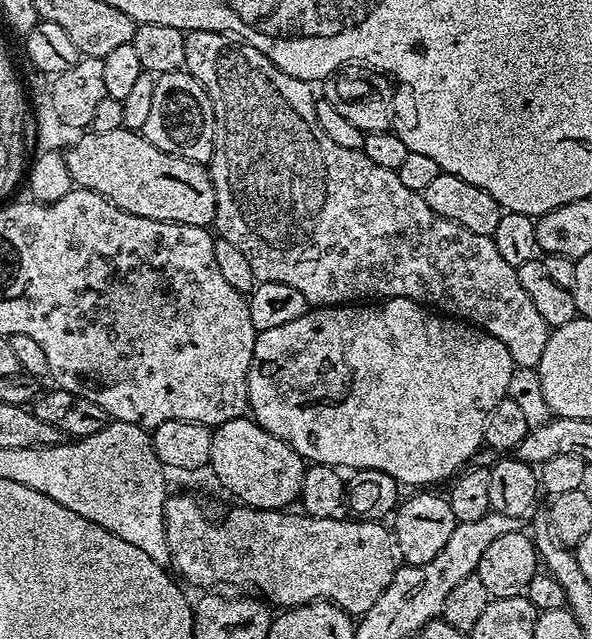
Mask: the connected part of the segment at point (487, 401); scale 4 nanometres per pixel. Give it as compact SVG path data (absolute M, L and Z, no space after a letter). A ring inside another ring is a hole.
M388 299L381 305L314 307L313 309L307 309L304 317L299 317L298 320L292 321L288 325L280 325L276 329L257 332L254 340L254 352L252 353L252 365L248 372L248 397L246 398L246 402L248 404L249 414L252 416L254 422L260 424L270 435L275 435L276 438L283 439L285 443L289 443L290 448L302 456L303 460L309 461L310 463L323 463L329 467L337 467L339 469L357 469L359 471L363 471L364 469L380 469L384 473L388 473L400 485L406 486L407 483L408 486L414 487L410 489L422 489L427 485L434 485L430 483L444 482L443 484L445 484L451 477L457 476L477 456L484 443L484 425L488 421L492 409L496 409L496 405L501 399L507 398L509 391L506 390L509 389L510 382L514 379L514 374L516 374L516 368L512 357L508 353L508 349L504 349L504 345L500 341L496 341L496 337L492 337L487 331L481 330L457 317L451 317L445 313L435 313L429 306L420 304L415 299Z

